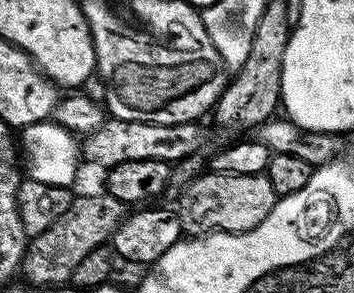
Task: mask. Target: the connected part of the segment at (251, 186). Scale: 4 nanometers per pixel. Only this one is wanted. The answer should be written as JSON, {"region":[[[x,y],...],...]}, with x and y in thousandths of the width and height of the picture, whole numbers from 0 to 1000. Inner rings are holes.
{"region":[[[605,584],[565,587],[548,614],[514,648],[517,676],[506,686],[506,778],[520,799],[562,802],[576,788],[610,795],[689,795],[726,775],[771,720],[782,669],[751,587],[726,594],[658,594]]]}

